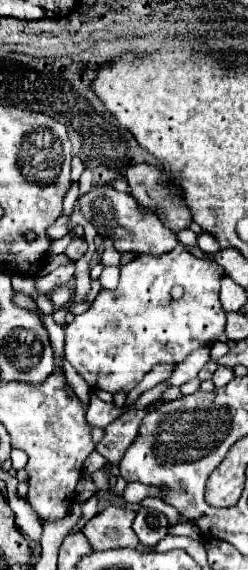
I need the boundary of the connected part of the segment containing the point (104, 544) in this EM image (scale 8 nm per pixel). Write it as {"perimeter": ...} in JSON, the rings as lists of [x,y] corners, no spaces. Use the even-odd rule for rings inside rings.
{"perimeter":[[[108,506],[104,512],[96,514],[82,530],[88,544],[94,550],[110,548],[136,548],[138,538],[132,530],[132,520],[136,512],[122,506]]]}

